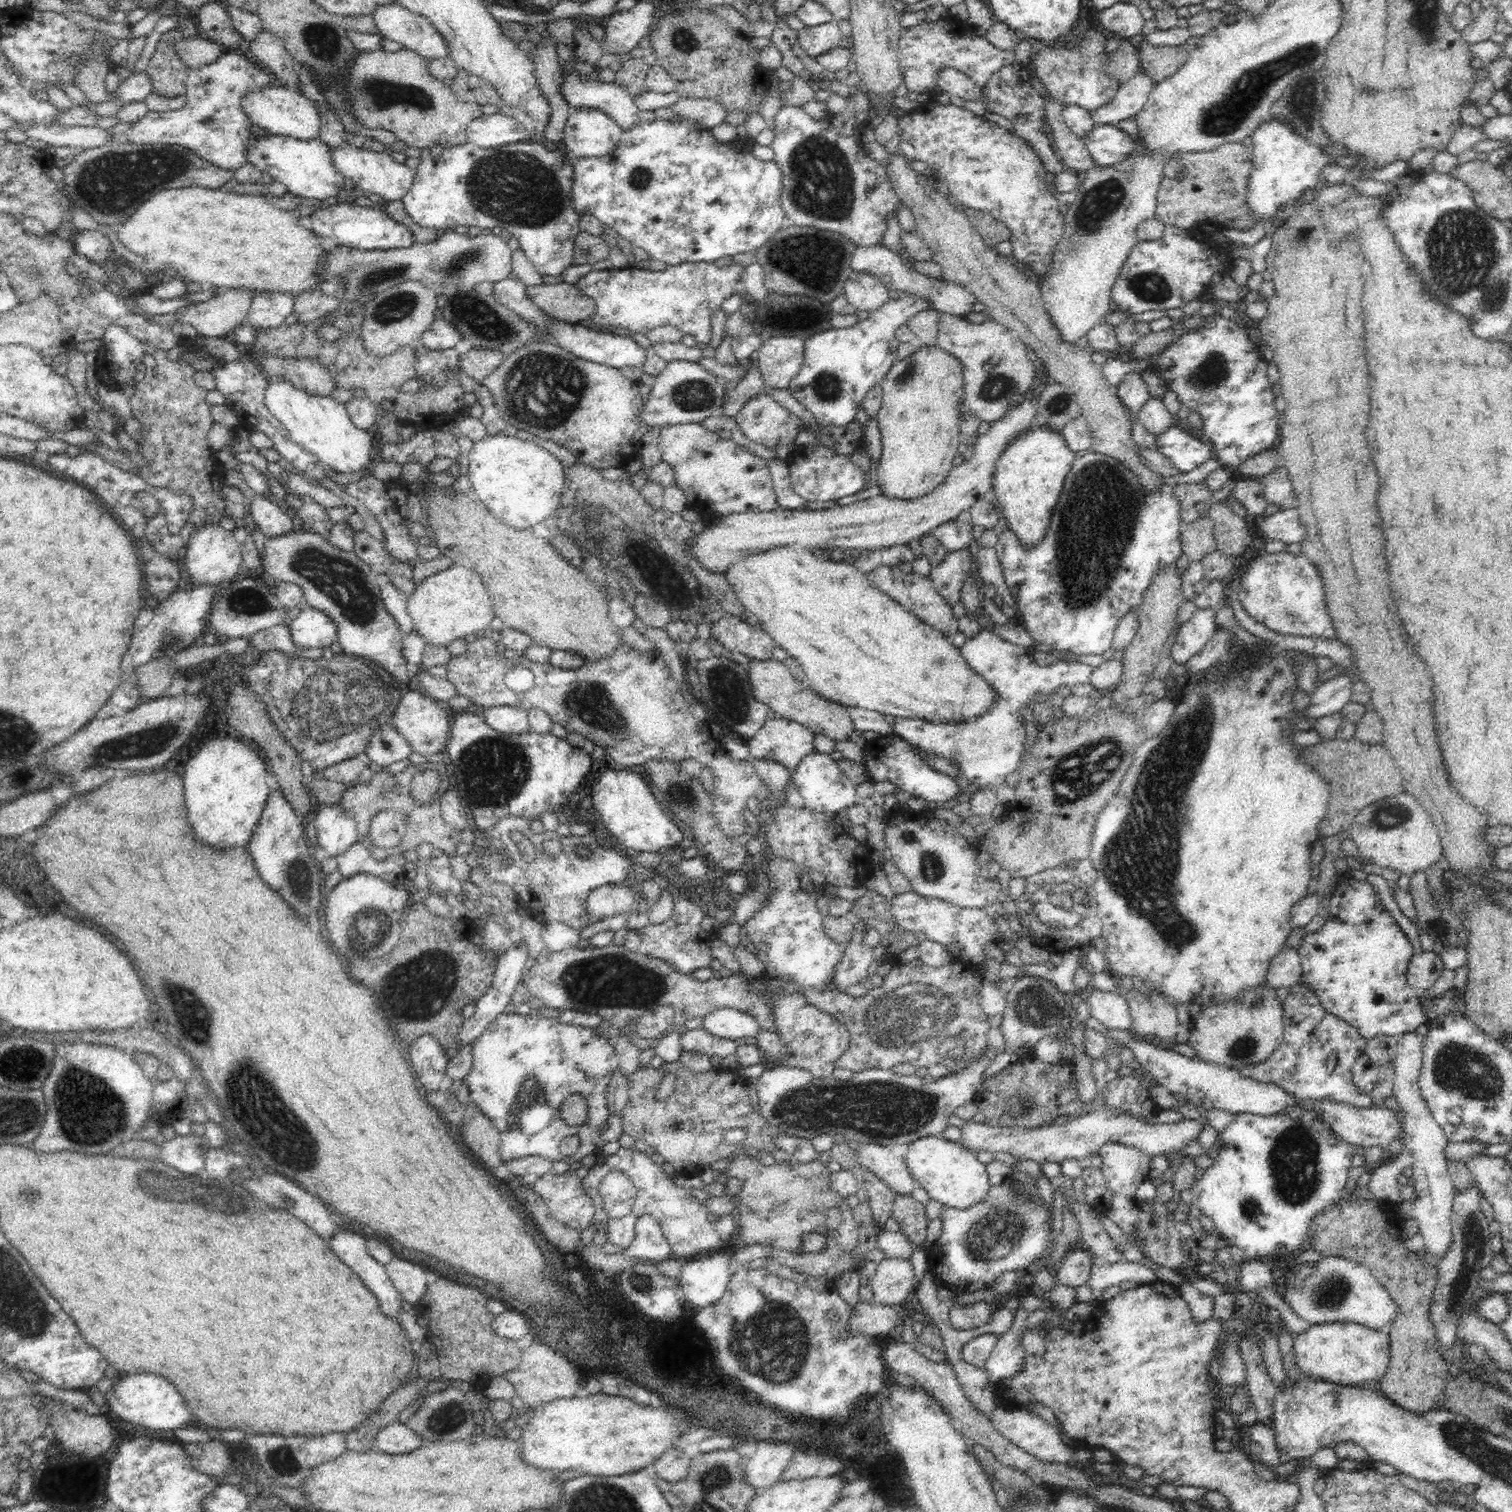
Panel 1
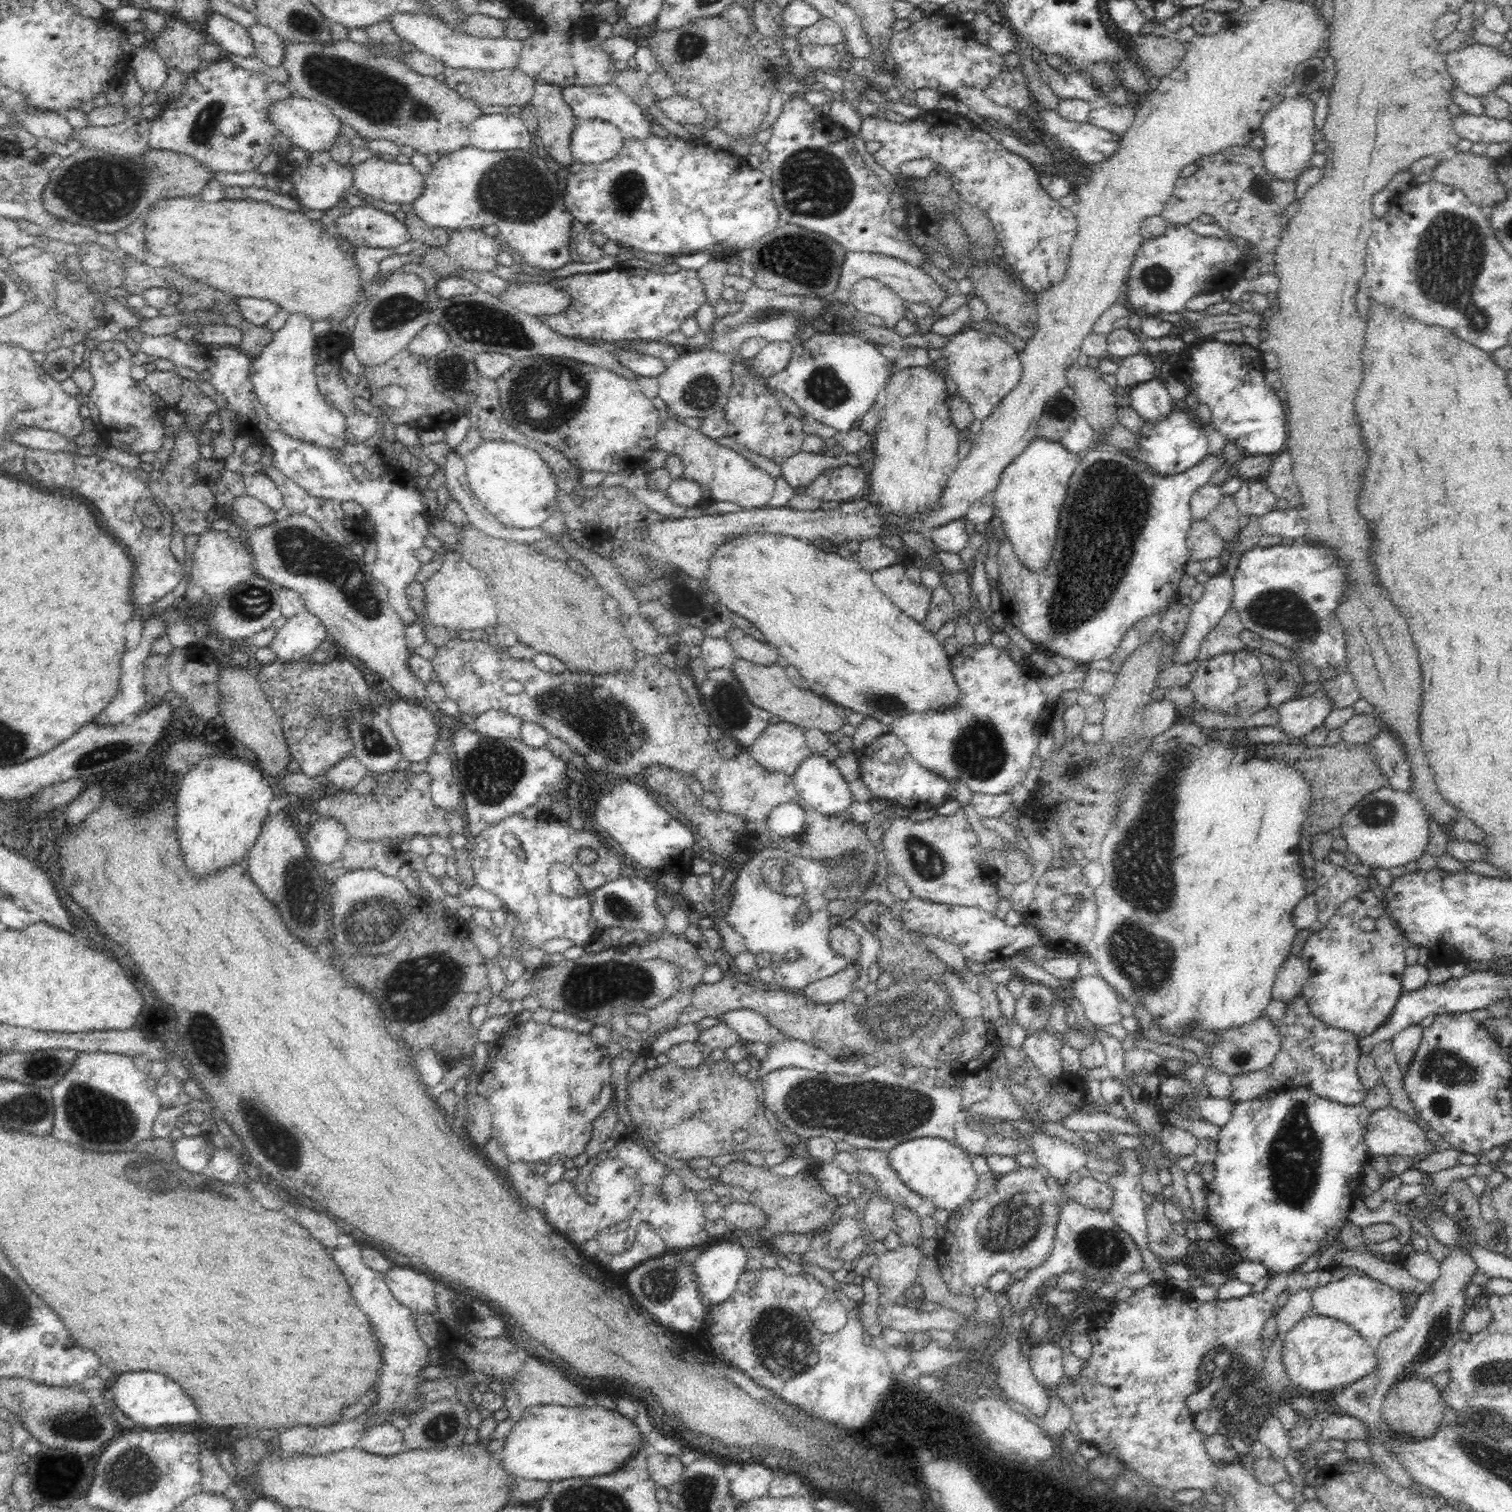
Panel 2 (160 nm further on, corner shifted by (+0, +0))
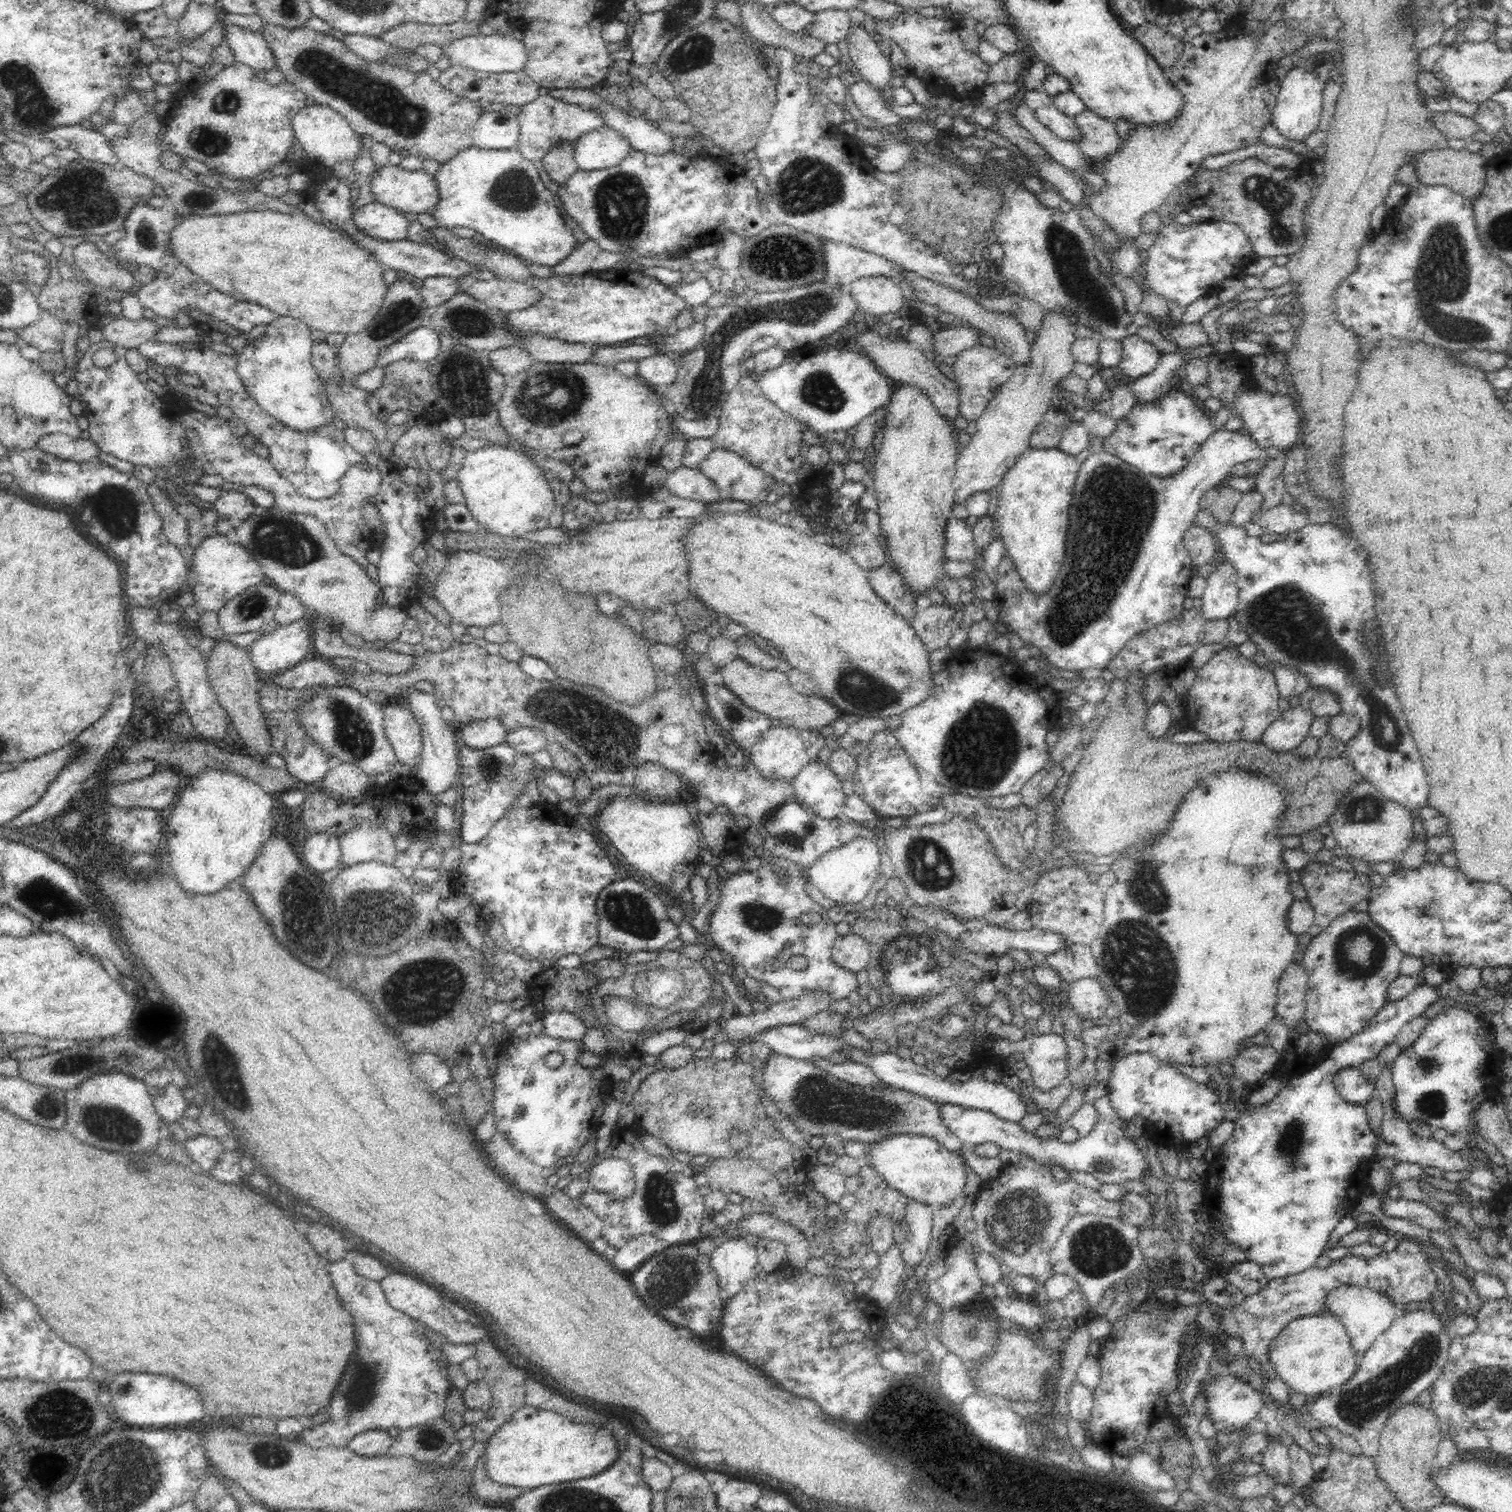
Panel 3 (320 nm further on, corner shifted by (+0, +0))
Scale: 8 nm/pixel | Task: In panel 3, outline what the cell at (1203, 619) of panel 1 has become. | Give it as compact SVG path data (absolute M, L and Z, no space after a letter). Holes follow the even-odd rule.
M1228 561L1205 574L1206 587L1201 596L1202 615L1206 620L1228 619L1235 614L1239 601L1237 572Z

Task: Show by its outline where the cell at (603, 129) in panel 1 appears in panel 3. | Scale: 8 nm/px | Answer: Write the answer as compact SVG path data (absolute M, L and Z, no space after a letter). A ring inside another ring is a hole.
M602 126L579 138L575 161L579 170L590 171L618 166L631 148L628 137L619 130Z

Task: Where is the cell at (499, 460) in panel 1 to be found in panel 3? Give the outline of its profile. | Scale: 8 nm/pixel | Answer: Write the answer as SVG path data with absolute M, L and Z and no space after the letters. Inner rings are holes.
M494 445L469 451L457 474L457 480L465 498L466 508L482 530L498 536L522 540L526 533L544 530L550 526L548 518L555 510L556 505L549 477L542 473L542 470L529 456L514 448Z

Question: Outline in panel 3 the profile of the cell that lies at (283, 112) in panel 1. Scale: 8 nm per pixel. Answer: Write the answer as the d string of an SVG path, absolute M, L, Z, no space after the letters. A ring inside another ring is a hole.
M308 105L298 110L292 118L292 131L297 143L308 153L311 161L332 167L346 161L354 161L360 155L363 145L359 135L346 121L344 116L329 106Z

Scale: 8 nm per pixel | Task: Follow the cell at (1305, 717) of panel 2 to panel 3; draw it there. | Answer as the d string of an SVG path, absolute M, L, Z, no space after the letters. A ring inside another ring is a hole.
M1303 706L1290 707L1266 727L1261 736L1263 742L1274 752L1293 752L1309 736L1309 728L1316 718Z

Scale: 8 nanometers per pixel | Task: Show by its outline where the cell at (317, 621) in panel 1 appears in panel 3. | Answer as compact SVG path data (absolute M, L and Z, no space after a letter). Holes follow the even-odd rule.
M302 618L292 624L278 626L274 632L264 633L260 639L256 639L249 649L252 664L258 670L259 675L266 677L284 672L304 659L312 657L312 632L308 618Z

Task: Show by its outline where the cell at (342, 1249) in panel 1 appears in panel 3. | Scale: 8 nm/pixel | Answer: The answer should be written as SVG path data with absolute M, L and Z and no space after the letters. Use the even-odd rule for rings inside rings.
M346 1257L334 1264L328 1264L328 1268L340 1303L354 1318L354 1336L356 1336L356 1350L352 1354L354 1364L346 1366L342 1382L338 1382L336 1392L332 1394L326 1405L328 1420L312 1429L302 1430L297 1435L299 1440L310 1447L342 1448L346 1447L354 1436L367 1431L388 1431L390 1428L406 1431L423 1426L422 1424L429 1423L430 1420L444 1417L446 1396L453 1386L452 1377L448 1374L448 1368L452 1364L442 1351L434 1348L426 1336L428 1329L418 1320L390 1307L381 1284L360 1276Z

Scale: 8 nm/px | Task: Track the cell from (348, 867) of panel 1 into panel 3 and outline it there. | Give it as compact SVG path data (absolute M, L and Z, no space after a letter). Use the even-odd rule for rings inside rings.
M376 822L374 826L360 824L339 838L341 847L341 866L378 861L394 864L398 849L394 850L394 840L385 824Z

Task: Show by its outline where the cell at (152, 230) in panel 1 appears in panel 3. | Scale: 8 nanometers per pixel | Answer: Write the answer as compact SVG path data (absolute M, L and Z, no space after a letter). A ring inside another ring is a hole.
M246 210L246 212L236 212L220 216L198 216L197 214L190 214L190 216L181 216L180 224L170 232L170 251L178 257L178 260L190 271L194 272L199 278L201 285L207 285L213 290L218 290L224 294L232 296L235 300L240 302L248 302L259 304L264 308L270 309L276 316L286 316L292 318L299 318L311 330L320 330L320 332L328 334L338 333L345 335L358 335L363 332L374 319L374 316L380 312L382 308L382 300L388 292L388 284L384 281L384 266L378 262L377 257L369 250L366 250L359 243L350 241L346 236L337 232L335 227L331 227L325 223L319 224L316 220L310 219L304 214L282 214L281 212L274 212L272 210Z

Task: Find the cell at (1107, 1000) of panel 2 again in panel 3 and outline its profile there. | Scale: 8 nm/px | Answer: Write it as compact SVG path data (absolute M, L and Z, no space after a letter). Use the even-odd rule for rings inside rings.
M1081 978L1064 985L1071 1007L1080 1019L1096 1020L1105 1018L1110 998L1105 986L1097 978Z

